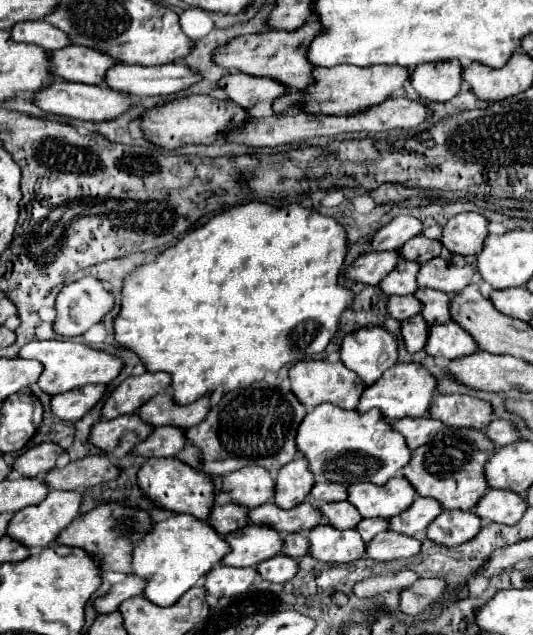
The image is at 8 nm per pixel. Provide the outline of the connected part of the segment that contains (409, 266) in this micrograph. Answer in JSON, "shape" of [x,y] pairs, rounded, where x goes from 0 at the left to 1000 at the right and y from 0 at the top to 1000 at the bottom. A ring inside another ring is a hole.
{"shape":[[[750,409],[743,416],[743,425],[735,425],[735,431],[728,431],[728,438],[720,438],[720,444],[713,444],[713,457],[720,457],[720,463],[728,463],[728,466],[777,463],[784,457],[784,447],[780,447],[784,422],[788,422],[784,413]]]}

